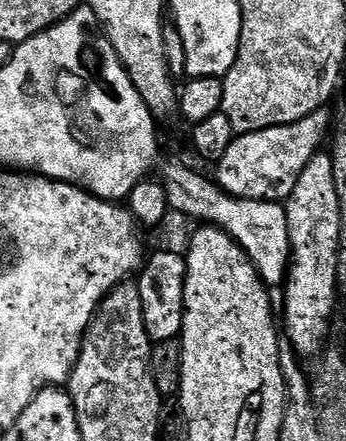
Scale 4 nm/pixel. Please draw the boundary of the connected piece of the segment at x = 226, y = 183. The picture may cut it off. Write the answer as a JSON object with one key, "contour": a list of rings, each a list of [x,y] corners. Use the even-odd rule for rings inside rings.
{"contour":[[[325,108],[316,110],[311,116],[290,126],[272,126],[259,132],[236,135],[216,163],[217,185],[234,198],[254,198],[264,202],[288,200],[303,168],[307,168],[314,153],[322,149],[321,141],[329,130],[327,111]],[[273,182],[277,182],[277,186]]]}

